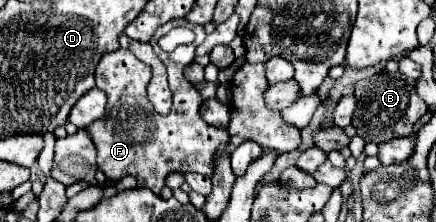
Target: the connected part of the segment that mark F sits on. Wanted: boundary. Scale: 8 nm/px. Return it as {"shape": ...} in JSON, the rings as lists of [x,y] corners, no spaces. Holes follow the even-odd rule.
{"shape":[[[173,19],[165,25],[161,25],[151,37],[151,45],[155,47],[155,53],[167,67],[169,87],[173,93],[173,109],[167,117],[161,117],[159,113],[155,113],[151,109],[151,103],[149,103],[149,107],[143,107],[143,103],[137,103],[137,99],[143,97],[143,95],[137,95],[137,91],[139,93],[145,91],[145,87],[151,79],[151,69],[145,63],[139,63],[131,51],[117,49],[113,53],[105,55],[105,59],[101,59],[101,63],[97,65],[95,81],[97,81],[97,87],[101,91],[105,91],[109,97],[107,113],[103,119],[91,123],[87,127],[87,131],[91,133],[91,139],[97,147],[97,165],[105,173],[109,183],[117,181],[125,175],[133,175],[137,179],[139,187],[147,187],[155,195],[159,195],[161,187],[165,185],[165,177],[173,171],[179,171],[179,173],[197,171],[203,175],[213,173],[213,165],[211,165],[213,153],[221,143],[229,141],[229,133],[225,129],[207,125],[201,119],[199,107],[201,107],[203,99],[201,99],[199,91],[183,77],[183,67],[193,63],[195,49],[201,45],[203,39],[205,39],[203,27],[193,25],[187,19]],[[181,25],[189,27],[197,35],[195,41],[191,45],[177,47],[173,53],[161,51],[157,45],[159,37],[165,35],[169,29],[181,27]]]}

